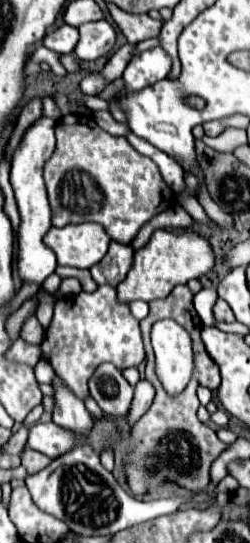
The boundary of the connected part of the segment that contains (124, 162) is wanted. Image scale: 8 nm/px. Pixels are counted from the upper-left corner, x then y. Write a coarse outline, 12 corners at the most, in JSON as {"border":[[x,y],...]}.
{"border":[[65,115],[43,167],[55,227],[129,245],[167,209],[157,163]]}

